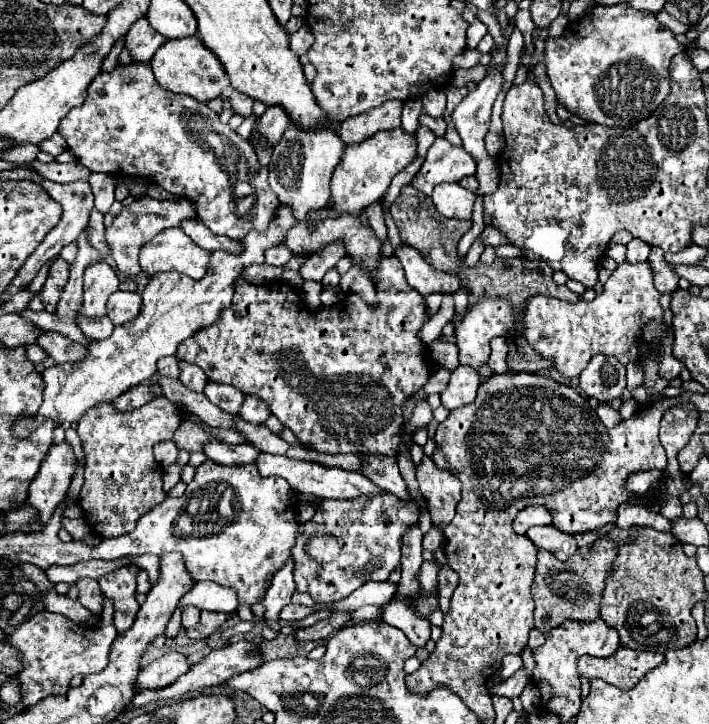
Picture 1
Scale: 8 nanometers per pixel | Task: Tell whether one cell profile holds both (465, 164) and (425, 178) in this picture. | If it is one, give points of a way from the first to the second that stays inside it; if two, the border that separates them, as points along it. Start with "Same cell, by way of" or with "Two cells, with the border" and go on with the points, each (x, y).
Same cell, by way of (445, 175)

